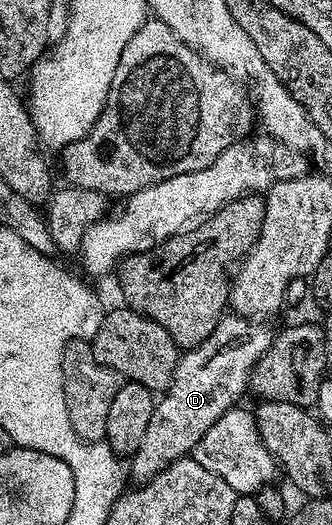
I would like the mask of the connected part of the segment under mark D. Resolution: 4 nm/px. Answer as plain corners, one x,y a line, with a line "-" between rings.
225,315
213,327
213,335
180,356
171,386
155,402
155,410
135,453
129,457
129,477
135,483
151,481
173,461
180,461
194,450
195,444
209,431
225,411
236,408
249,389
251,372
271,346
273,329
263,319

